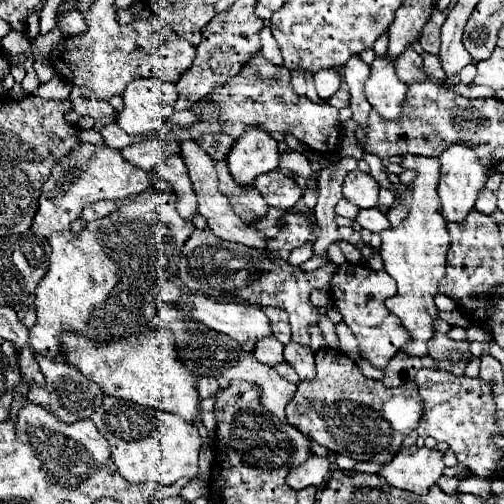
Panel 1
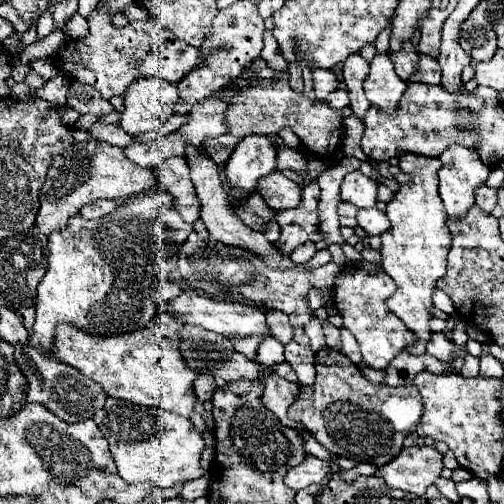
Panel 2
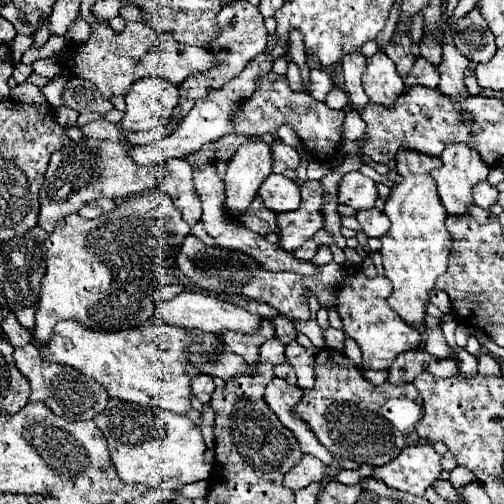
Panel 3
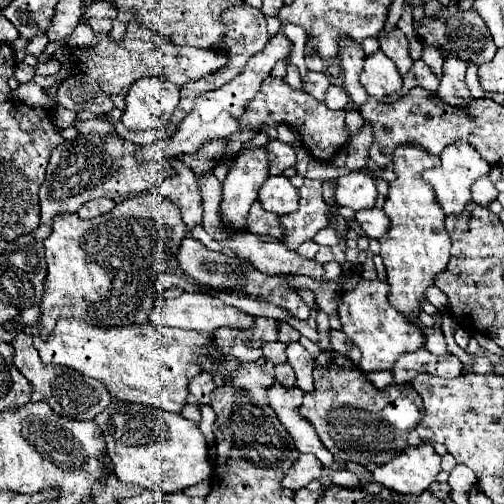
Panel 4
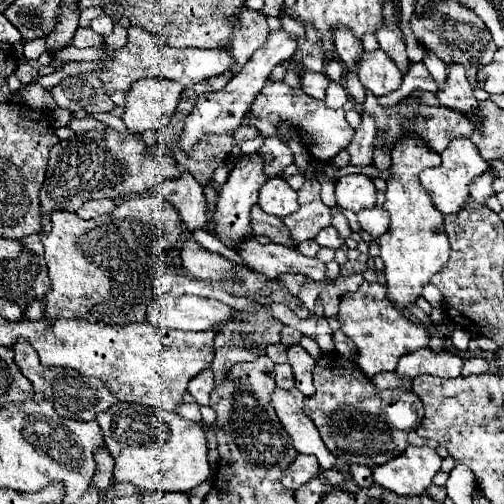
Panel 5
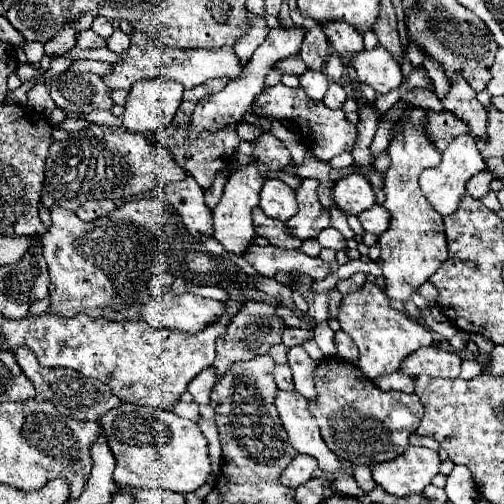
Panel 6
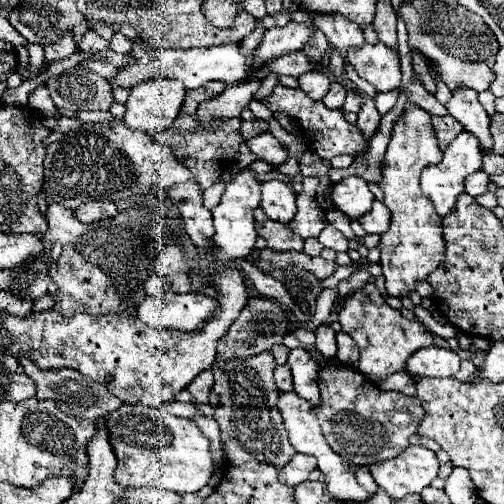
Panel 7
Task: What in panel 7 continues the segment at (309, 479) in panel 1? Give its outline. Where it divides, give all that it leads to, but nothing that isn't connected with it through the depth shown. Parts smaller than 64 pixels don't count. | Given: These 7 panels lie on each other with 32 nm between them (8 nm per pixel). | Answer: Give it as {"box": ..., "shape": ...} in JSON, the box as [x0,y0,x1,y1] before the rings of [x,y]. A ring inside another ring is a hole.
{"box":[278,454,316,486],"shape":[[[296,454],[282,470],[280,470],[280,476],[278,480],[282,484],[288,484],[288,486],[298,486],[300,482],[304,482],[308,478],[308,474],[316,468],[316,458],[312,456],[306,456],[306,454]]]}

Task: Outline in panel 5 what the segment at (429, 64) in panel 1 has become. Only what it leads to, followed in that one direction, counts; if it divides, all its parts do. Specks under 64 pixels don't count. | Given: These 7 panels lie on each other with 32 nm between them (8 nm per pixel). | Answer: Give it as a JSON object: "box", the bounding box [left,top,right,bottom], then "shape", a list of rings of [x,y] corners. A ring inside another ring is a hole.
{"box":[378,64,436,106],"shape":[[[412,64],[410,70],[404,74],[404,80],[402,80],[402,86],[396,90],[396,92],[390,92],[388,96],[382,96],[378,98],[378,104],[380,106],[394,106],[398,104],[400,100],[404,100],[410,92],[414,90],[428,90],[428,92],[436,92],[436,84],[432,80],[432,76],[428,74],[428,70],[424,68],[424,64]]]}

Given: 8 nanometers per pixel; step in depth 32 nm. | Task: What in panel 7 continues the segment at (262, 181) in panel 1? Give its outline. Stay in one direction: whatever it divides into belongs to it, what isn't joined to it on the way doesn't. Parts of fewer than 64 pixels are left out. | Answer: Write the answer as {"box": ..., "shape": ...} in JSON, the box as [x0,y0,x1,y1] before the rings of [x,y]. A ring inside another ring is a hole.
{"box":[260,182,296,224],"shape":[[[264,182],[260,208],[270,220],[288,224],[296,214],[296,194],[284,182]]]}

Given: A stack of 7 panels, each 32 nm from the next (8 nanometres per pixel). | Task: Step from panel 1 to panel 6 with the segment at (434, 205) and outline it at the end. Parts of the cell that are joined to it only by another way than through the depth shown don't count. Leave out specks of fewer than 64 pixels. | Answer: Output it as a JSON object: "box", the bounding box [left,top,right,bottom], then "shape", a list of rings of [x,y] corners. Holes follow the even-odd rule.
{"box":[378,106,448,302],"shape":[[[408,106],[400,124],[396,124],[396,134],[388,144],[388,158],[390,166],[384,172],[382,190],[386,194],[384,206],[392,214],[390,228],[380,236],[378,244],[382,248],[382,270],[386,278],[386,294],[388,298],[396,298],[400,302],[410,300],[418,286],[422,286],[436,268],[448,258],[448,244],[444,240],[444,226],[442,216],[432,208],[428,198],[420,192],[418,176],[424,168],[436,166],[442,160],[442,154],[432,144],[426,132],[428,116],[422,108]]]}

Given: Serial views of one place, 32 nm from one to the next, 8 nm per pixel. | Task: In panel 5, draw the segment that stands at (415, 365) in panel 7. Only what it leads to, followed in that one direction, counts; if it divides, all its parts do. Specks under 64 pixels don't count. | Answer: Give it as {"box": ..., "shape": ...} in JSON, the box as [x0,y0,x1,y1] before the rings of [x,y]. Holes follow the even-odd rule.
{"box":[396,348,462,378],"shape":[[[420,348],[404,360],[400,360],[396,374],[402,378],[416,378],[420,374],[440,376],[440,378],[458,378],[462,370],[462,358],[454,352],[434,352],[430,348]]]}

